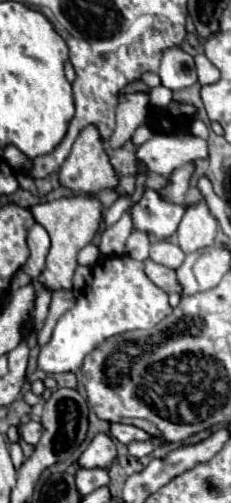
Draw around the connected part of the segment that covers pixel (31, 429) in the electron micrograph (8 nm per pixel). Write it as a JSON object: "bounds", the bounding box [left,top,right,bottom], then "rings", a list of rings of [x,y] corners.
{"bounds":[21,422,41,446],"rings":[[[27,422],[25,426],[21,426],[21,438],[27,444],[35,446],[39,442],[39,438],[41,438],[41,424],[39,422]]]}

